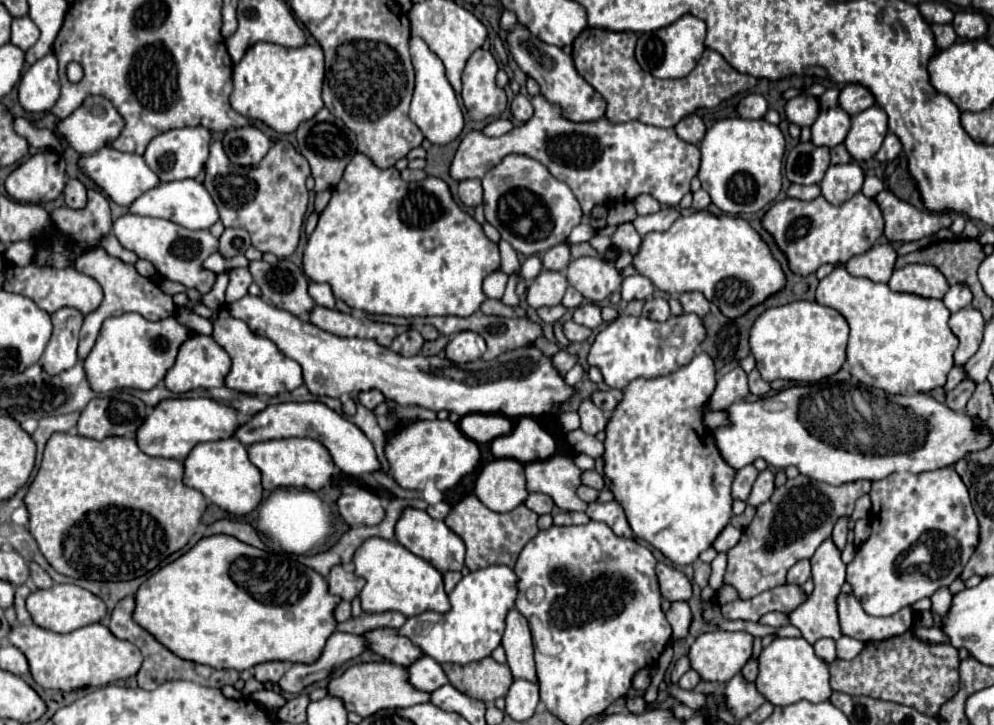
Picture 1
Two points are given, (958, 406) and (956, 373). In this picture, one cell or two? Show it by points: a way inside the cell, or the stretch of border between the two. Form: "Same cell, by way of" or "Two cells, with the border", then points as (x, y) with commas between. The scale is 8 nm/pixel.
Two cells, with the border (947, 393), (951, 392), (953, 388), (956, 388), (964, 379), (966, 379)

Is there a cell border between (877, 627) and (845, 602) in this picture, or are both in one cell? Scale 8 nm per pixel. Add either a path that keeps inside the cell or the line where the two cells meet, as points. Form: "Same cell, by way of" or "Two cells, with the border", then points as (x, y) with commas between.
Same cell, by way of (846, 619)

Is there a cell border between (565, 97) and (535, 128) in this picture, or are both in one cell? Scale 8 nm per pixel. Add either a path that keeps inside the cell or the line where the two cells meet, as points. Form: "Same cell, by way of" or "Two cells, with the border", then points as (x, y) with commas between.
Two cells, with the border (540, 93), (551, 104), (558, 105), (562, 109), (562, 115), (567, 117), (567, 120), (597, 121), (605, 117)

